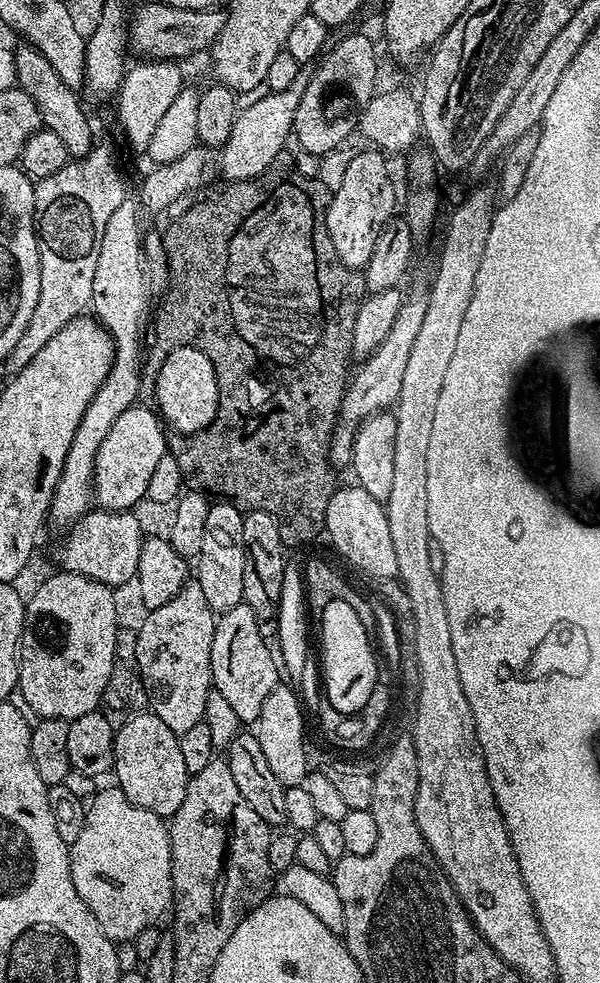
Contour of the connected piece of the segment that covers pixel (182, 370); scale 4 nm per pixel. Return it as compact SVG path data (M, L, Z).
M177 345L167 351L154 384L155 407L161 419L173 431L181 435L192 435L205 429L214 420L220 404L217 375L210 358L196 347Z

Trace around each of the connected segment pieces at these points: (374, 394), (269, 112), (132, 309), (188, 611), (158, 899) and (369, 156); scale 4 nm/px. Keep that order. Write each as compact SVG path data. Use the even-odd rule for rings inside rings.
M423 286L405 295L398 310L398 318L394 318L394 326L390 326L390 334L382 338L380 345L361 363L364 365L357 372L355 369L354 375L349 379L340 407L340 419L336 421L336 431L332 434L330 459L333 465L347 465L351 461L352 443L356 430L363 421L395 405L398 390L402 390L402 378L406 371L406 361L410 358L410 350L414 347L414 338L418 338L422 322L425 321L428 291L429 289Z
M301 70L298 78L286 90L268 92L266 98L259 99L254 106L239 109L236 113L234 130L230 138L217 152L211 148L195 146L187 150L182 158L168 164L157 163L140 188L140 200L152 212L171 209L176 200L187 197L187 192L196 192L203 184L208 184L216 176L216 168L225 176L225 181L239 182L252 180L255 176L269 171L277 163L284 143L293 135L294 114L298 114L298 102L308 85L309 73Z
M126 198L122 206L110 214L106 230L102 230L102 246L98 246L98 267L94 270L94 290L90 305L100 327L111 336L116 356L112 359L110 374L106 374L106 382L102 382L90 406L86 406L82 422L78 422L78 430L74 434L74 442L70 442L70 452L66 454L52 503L48 505L50 524L61 530L77 524L93 507L92 479L98 446L102 446L102 438L106 438L110 426L114 426L118 414L137 403L136 395L140 392L140 335L144 332L144 319L150 316L148 284L150 280L146 275L144 236L136 225L136 208L132 200Z
M189 578L165 605L144 617L136 633L136 669L148 695L148 708L179 734L202 723L208 695L214 690L210 646L218 616L210 610L200 583Z
M111 786L112 788L101 787L91 800L87 801L84 810L84 821L82 822L82 831L78 833L78 842L74 842L68 849L68 861L70 862L70 874L74 878L74 890L78 890L78 898L82 898L82 902L86 902L86 906L90 906L90 914L94 914L94 918L98 918L98 926L102 926L102 930L114 942L135 941L138 934L142 934L142 930L153 927L157 923L156 919L160 915L167 913L172 907L172 859L170 858L170 838L168 837L168 824L158 814L154 814L150 810L142 810L142 806L138 806L134 802L130 802L126 798L126 794L122 794L119 786Z
M380 150L359 152L353 155L346 166L346 174L342 177L342 186L338 186L328 202L328 212L324 215L328 243L332 245L334 254L346 267L362 270L366 262L370 262L370 254L374 254L374 242L378 242L378 234L385 224L393 219L398 208L396 188L392 185L392 176L388 173L385 153Z

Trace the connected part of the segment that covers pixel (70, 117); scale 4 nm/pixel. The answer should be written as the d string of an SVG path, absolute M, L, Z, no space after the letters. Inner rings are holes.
M27 42L21 43L21 48L15 49L14 66L16 67L16 83L26 94L30 94L32 101L40 111L40 122L43 127L50 129L58 138L62 138L69 157L79 158L88 156L94 147L92 140L92 124L80 105L77 89L66 86L62 78L54 71L54 66L46 62L46 58L34 45Z

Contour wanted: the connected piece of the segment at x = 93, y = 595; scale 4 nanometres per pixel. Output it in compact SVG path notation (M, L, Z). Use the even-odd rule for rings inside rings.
M57 573L42 581L24 605L18 696L37 717L71 722L101 707L116 661L118 621L115 595L108 585L82 574Z

